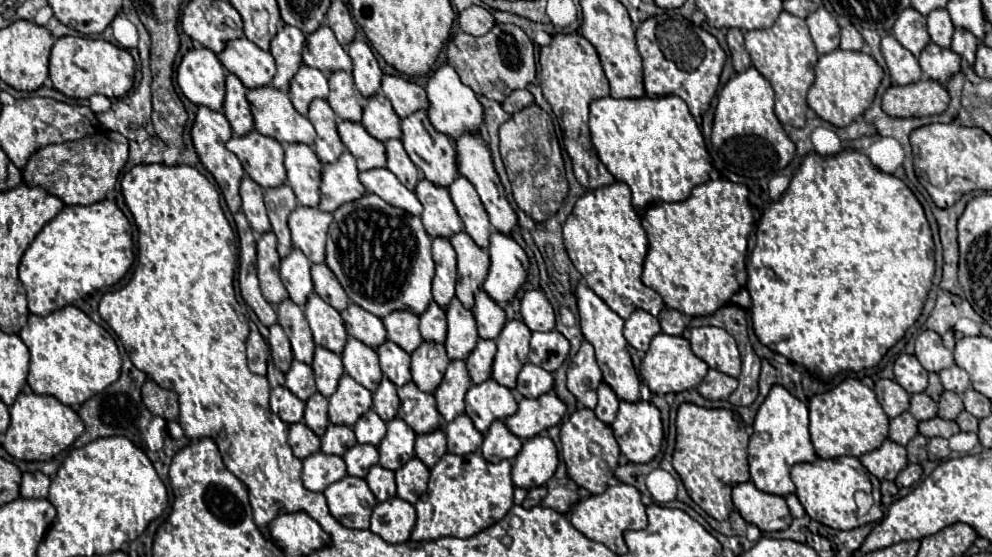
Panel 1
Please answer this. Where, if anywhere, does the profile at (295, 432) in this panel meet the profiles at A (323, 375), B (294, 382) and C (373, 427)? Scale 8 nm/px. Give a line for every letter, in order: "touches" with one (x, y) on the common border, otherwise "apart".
A: apart
B: apart
C: apart

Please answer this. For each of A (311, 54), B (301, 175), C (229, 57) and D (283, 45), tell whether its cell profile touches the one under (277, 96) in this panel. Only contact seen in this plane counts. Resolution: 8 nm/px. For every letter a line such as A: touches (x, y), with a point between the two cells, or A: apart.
A: apart
B: touches (299, 142)
C: touches (259, 86)
D: touches (279, 88)

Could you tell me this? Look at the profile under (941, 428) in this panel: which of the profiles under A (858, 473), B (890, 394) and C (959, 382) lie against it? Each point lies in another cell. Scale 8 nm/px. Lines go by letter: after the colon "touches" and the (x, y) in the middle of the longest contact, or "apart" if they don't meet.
A: apart
B: apart
C: apart

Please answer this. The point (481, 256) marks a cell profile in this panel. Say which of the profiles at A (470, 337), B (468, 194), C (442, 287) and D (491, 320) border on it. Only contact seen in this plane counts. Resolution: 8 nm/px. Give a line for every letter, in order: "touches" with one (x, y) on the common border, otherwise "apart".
A: touches (462, 303)
B: touches (474, 240)
C: touches (455, 265)
D: touches (473, 297)

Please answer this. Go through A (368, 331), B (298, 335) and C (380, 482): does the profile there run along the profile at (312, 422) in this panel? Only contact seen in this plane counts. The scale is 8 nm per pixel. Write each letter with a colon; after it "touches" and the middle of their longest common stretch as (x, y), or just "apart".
A: apart
B: apart
C: apart

